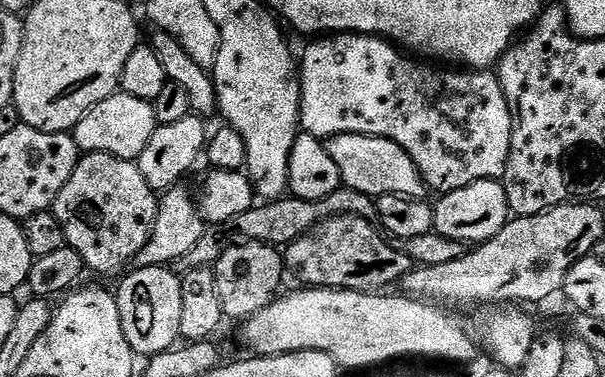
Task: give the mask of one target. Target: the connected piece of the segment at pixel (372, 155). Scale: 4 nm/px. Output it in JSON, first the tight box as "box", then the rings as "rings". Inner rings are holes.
{"box":[325,134,428,200],"rings":[[[340,134],[325,141],[332,162],[340,166],[343,185],[360,194],[377,198],[379,196],[407,196],[417,200],[426,200],[428,189],[422,179],[416,162],[396,142],[379,136],[364,134]]]}

